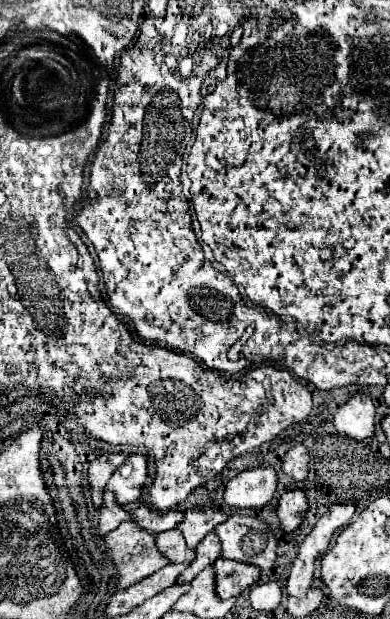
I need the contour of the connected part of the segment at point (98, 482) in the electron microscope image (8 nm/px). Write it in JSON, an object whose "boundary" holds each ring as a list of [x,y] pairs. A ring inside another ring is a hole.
{"boundary":[[[112,452],[112,454],[104,454],[104,456],[90,462],[90,466],[88,466],[88,486],[90,486],[92,500],[94,500],[96,508],[102,506],[102,488],[106,486],[108,478],[124,462],[126,456],[128,456],[126,452],[124,452],[124,456],[122,456],[122,452]]]}

